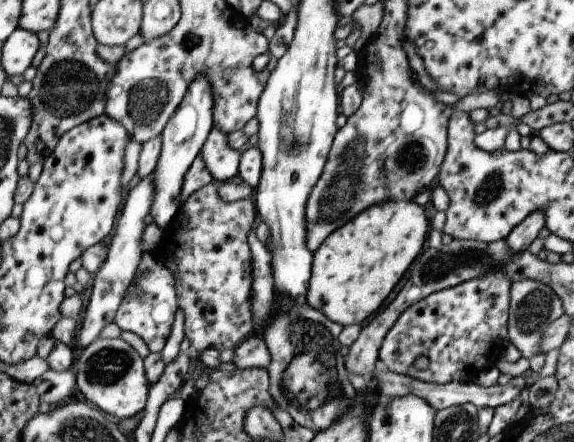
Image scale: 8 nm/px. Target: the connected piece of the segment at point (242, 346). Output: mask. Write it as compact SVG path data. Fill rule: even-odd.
M258 332L252 333L233 349L232 363L236 368L266 369L268 367L269 351Z

